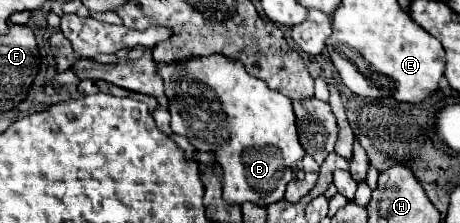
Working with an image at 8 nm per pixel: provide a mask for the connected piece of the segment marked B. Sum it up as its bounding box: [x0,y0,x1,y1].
[159,55,305,207]

